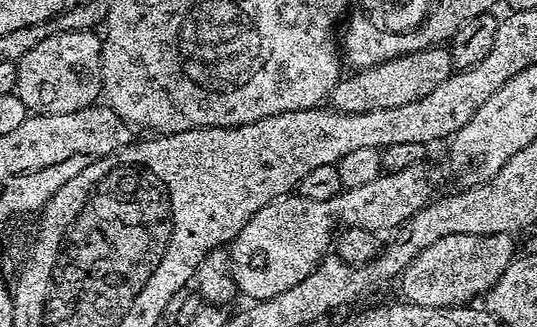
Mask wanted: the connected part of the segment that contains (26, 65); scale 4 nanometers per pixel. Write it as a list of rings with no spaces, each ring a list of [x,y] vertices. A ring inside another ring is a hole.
[[[97,30],[59,31],[40,41],[40,45],[28,49],[28,53],[24,53],[17,64],[16,94],[27,112],[36,115],[76,113],[85,107],[95,106],[102,95],[102,40]]]

